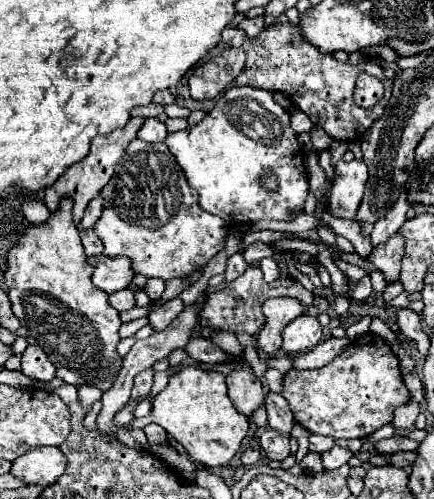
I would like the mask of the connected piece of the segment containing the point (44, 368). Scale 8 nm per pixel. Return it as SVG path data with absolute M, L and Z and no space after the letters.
M28 345L22 353L22 373L30 379L50 381L56 377L56 367L40 345Z

